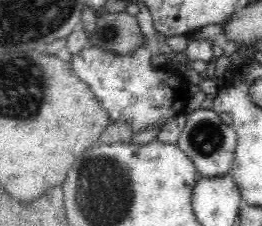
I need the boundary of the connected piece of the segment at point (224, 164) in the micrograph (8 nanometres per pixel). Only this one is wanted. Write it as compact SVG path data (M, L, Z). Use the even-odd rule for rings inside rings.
M201 107L186 115L186 125L177 140L178 147L193 161L196 172L203 177L226 175L235 158L236 144L235 131L221 120L219 114Z

